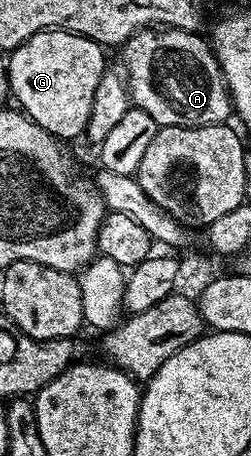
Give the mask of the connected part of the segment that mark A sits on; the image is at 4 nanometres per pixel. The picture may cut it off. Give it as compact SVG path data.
M144 28L125 41L120 49L125 59L123 75L127 81L129 99L142 108L158 126L166 128L202 128L212 124L224 124L231 116L229 90L225 87L225 76L208 39L196 32L184 32L178 28Z

